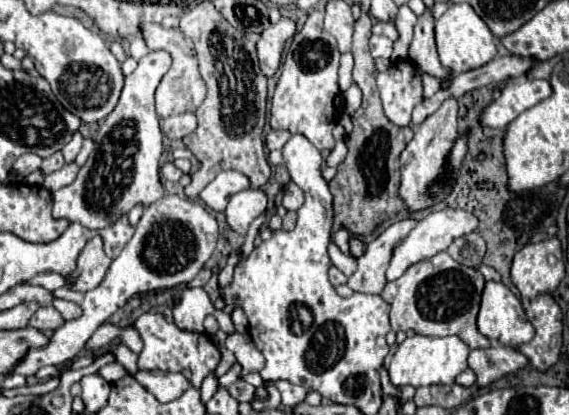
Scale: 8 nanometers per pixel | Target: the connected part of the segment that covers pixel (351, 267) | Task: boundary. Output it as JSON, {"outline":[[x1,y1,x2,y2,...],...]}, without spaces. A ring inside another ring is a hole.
{"outline":[[335,243,329,245,329,257,331,257,333,265,335,265,337,269,341,269,347,277,351,277,353,271,357,269,357,261,355,261,351,255,343,255]]}

